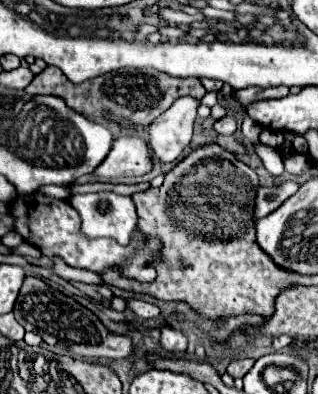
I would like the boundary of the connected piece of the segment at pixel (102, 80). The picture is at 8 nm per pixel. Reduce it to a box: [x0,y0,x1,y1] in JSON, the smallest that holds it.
[26,67,206,127]

